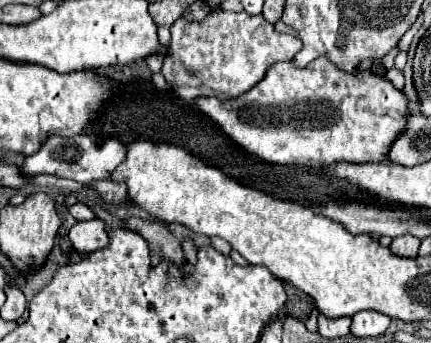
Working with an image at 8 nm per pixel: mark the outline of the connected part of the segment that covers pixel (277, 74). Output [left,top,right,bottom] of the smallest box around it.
[191,57,407,167]

